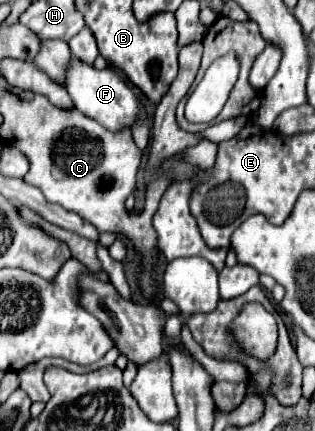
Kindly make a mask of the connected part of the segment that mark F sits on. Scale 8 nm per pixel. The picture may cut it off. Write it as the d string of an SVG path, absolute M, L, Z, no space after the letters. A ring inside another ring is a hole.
M71 57L71 63L67 63L65 67L65 89L71 95L75 109L97 119L109 131L131 129L131 125L137 119L137 95L131 91L131 87L121 79L121 75L113 67L95 69L91 63Z

